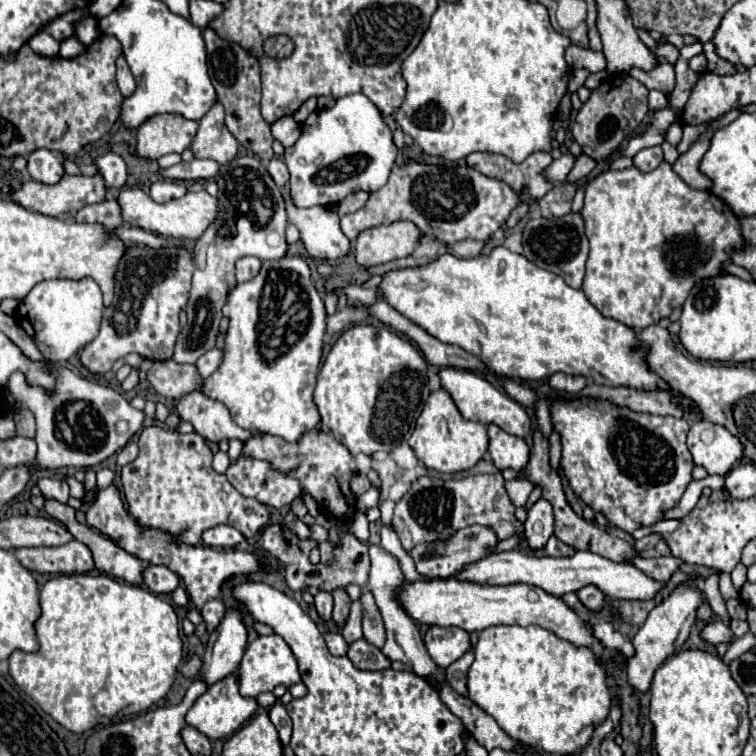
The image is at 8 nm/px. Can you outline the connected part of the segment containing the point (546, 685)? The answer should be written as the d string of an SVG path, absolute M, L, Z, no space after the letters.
M494 625L480 631L474 655L476 659L468 671L468 697L494 717L502 731L528 747L554 755L578 753L588 743L596 725L608 717L610 691L606 669L590 647L574 647L570 641L558 639L552 631L538 625Z

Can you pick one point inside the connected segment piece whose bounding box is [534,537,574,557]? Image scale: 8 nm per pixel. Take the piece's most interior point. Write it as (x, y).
(555, 548)

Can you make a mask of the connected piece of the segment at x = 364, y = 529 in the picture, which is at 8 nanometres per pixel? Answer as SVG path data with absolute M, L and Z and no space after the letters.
M356 513L354 517L352 517L352 521L350 521L350 533L352 535L356 535L358 539L362 539L362 541L366 541L368 539L368 519L366 519L366 515L364 513Z

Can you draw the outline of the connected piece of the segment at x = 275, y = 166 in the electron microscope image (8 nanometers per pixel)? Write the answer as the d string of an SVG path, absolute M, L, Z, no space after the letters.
M272 159L272 161L268 163L268 173L272 175L272 179L276 181L278 187L284 187L284 185L288 183L288 179L290 179L288 167L286 167L286 163L284 163L282 159Z

